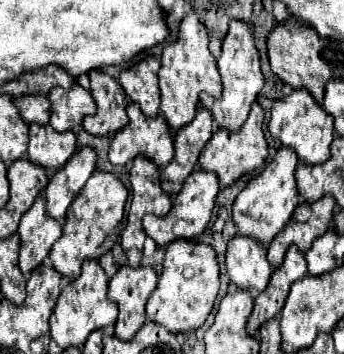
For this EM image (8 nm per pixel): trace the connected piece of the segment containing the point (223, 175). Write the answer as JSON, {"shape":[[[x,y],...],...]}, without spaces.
{"shape":[[[254,103],[252,111],[250,111],[250,117],[246,119],[246,123],[242,125],[240,131],[230,133],[230,131],[224,131],[224,129],[218,129],[198,157],[200,169],[216,173],[216,177],[220,181],[220,187],[230,187],[242,175],[262,167],[266,157],[268,157],[268,145],[266,145],[266,139],[264,139],[262,121],[264,121],[264,109],[258,103]]]}

